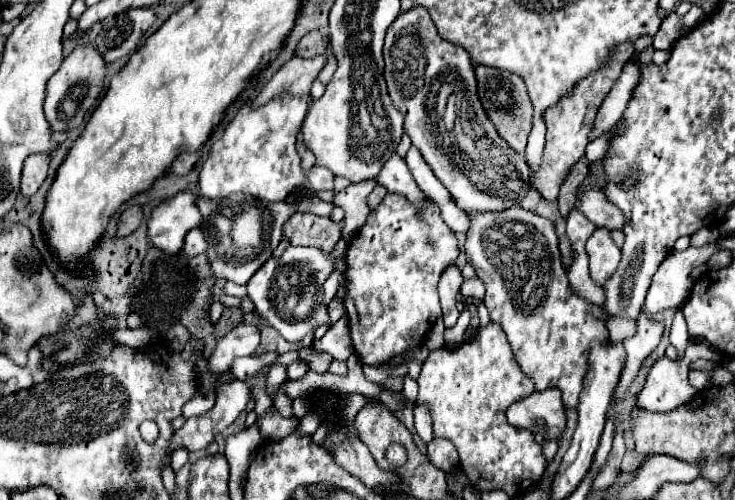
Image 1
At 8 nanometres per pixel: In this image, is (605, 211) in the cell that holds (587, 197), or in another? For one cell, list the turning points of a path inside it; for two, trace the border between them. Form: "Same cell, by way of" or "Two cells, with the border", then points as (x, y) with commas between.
Same cell, by way of (594, 204)

